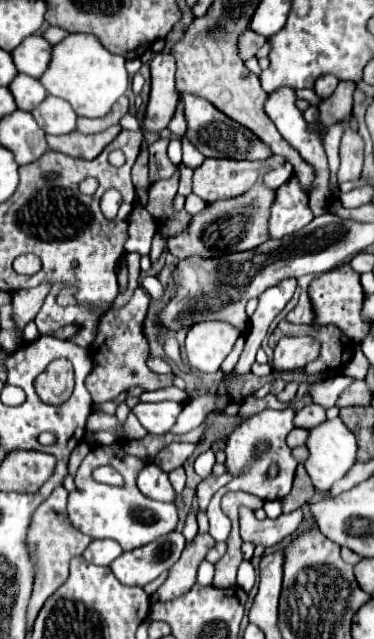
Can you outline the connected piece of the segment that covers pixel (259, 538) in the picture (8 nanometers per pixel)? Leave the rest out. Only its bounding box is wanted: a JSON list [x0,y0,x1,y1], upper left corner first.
[241,510,303,546]

